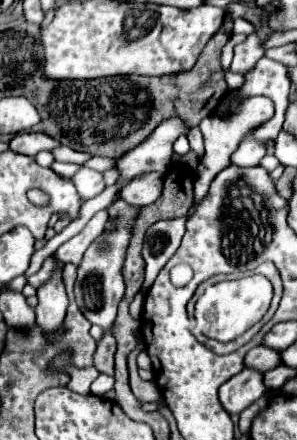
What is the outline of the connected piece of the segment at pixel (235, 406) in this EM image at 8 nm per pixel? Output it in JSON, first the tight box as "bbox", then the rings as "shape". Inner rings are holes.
{"bbox":[220,368,266,414],"shape":[[[244,368],[240,374],[232,376],[224,386],[220,386],[220,404],[232,414],[240,414],[252,402],[256,402],[266,392],[262,384],[262,374],[250,368]]]}

